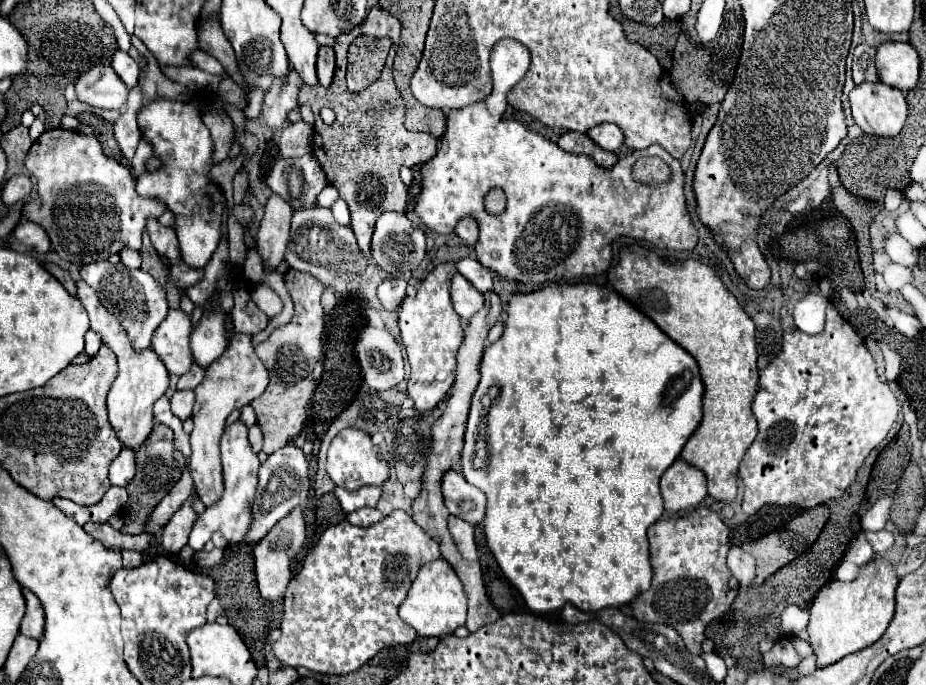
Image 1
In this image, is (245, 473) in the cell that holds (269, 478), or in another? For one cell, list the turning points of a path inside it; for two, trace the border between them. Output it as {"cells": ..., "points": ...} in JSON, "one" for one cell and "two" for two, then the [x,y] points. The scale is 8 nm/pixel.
{"cells":"two","points":[[244,542],[245,536],[251,531],[252,523],[255,522],[253,516],[253,506],[255,503],[255,496],[259,483],[258,473],[261,464]]}

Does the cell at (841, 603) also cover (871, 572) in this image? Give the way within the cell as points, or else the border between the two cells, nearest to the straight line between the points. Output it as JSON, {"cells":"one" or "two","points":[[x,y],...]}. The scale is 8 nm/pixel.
{"cells":"one","points":[[858,588]]}

